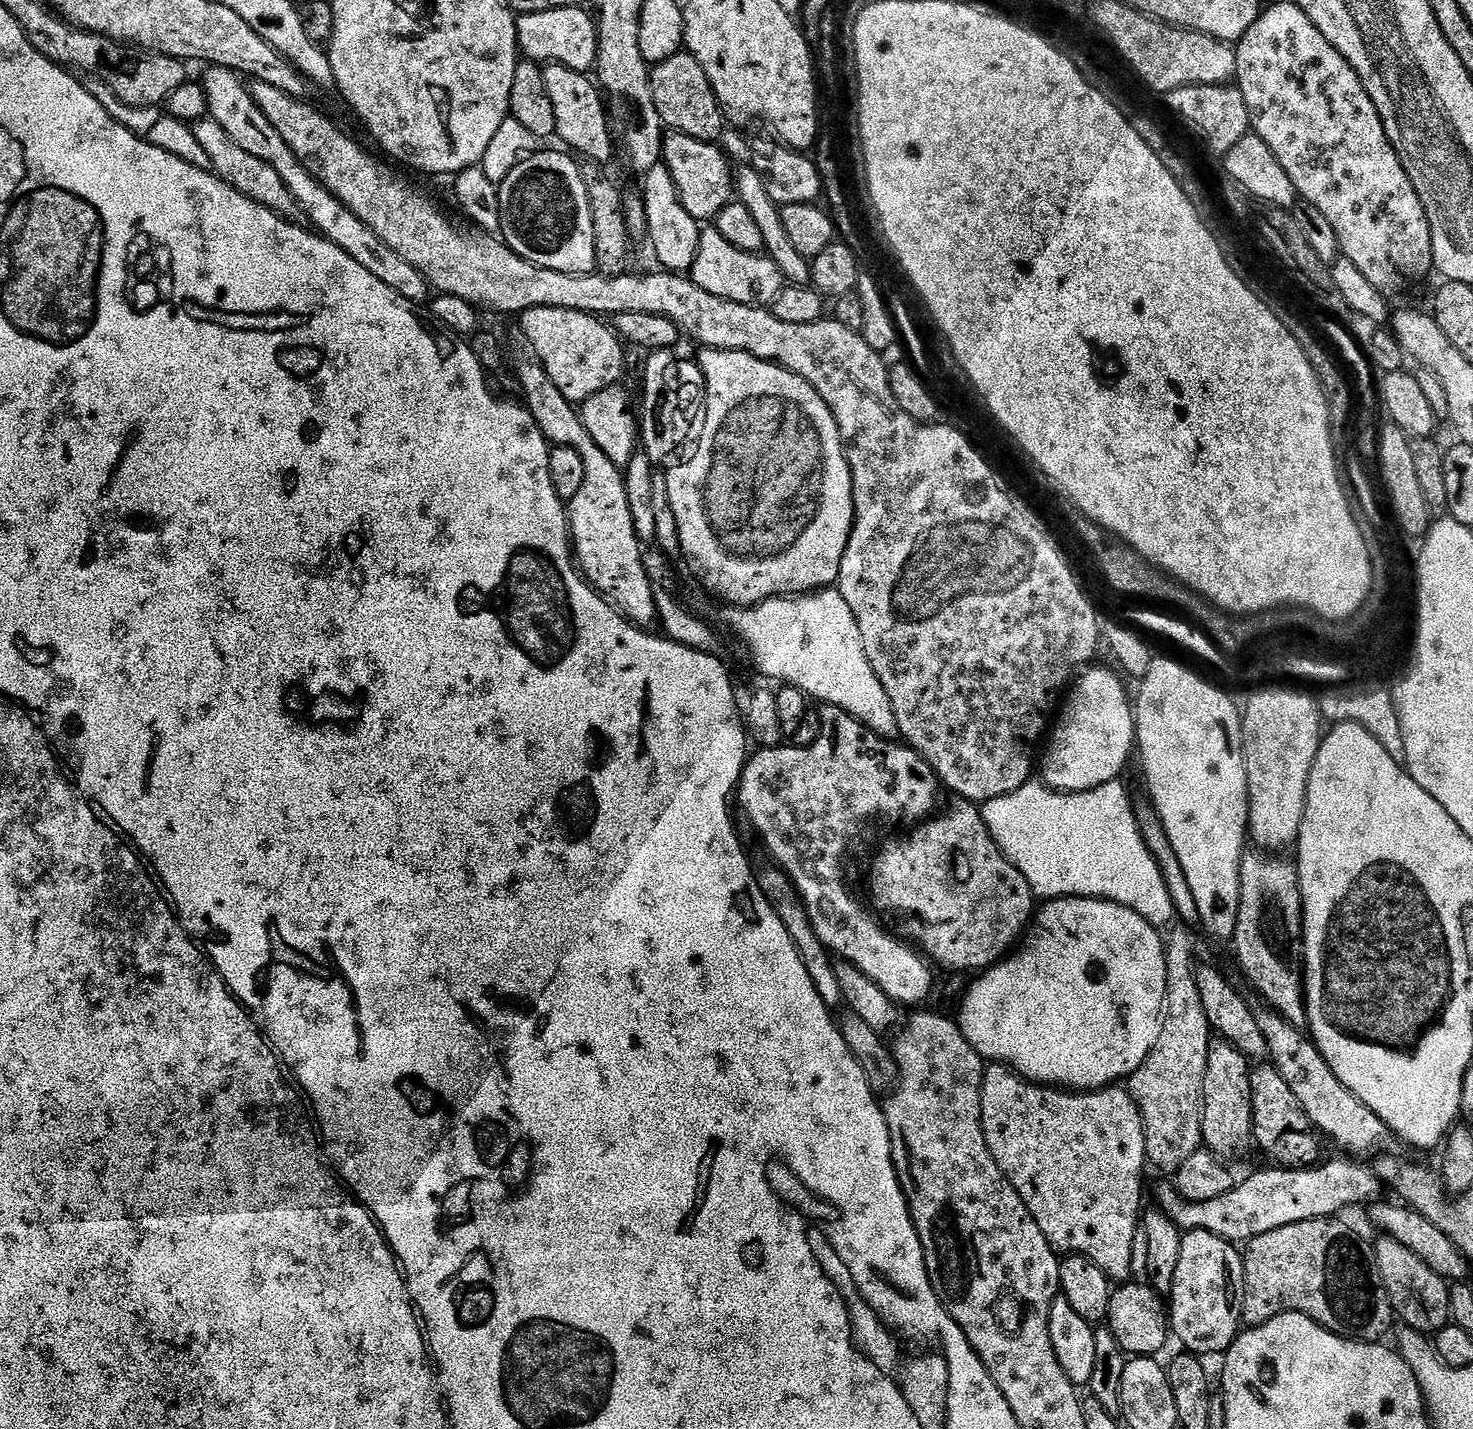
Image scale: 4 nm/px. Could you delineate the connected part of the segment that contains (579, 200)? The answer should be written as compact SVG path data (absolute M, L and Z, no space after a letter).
M540 151L519 160L499 181L499 235L512 251L532 264L566 274L595 273L594 222L590 222L581 165L575 164L567 151Z

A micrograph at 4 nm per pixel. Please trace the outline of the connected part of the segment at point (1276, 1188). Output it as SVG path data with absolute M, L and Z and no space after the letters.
M1344 1158L1344 1159L1348 1160L1332 1160L1326 1164L1321 1163L1315 1166L1308 1166L1308 1167L1305 1166L1303 1168L1285 1168L1283 1166L1270 1166L1272 1168L1256 1172L1250 1178L1246 1179L1242 1183L1240 1183L1239 1181L1236 1185L1233 1185L1233 1188L1230 1191L1224 1192L1222 1195L1219 1195L1218 1198L1208 1199L1206 1202L1202 1203L1198 1203L1196 1201L1189 1201L1185 1199L1171 1183L1162 1184L1156 1190L1156 1198L1159 1202L1159 1204L1157 1205L1159 1211L1162 1211L1165 1214L1167 1214L1167 1216L1170 1217L1171 1220L1174 1221L1177 1226L1179 1226L1182 1232L1187 1232L1190 1230L1206 1230L1214 1233L1220 1238L1229 1241L1230 1243L1244 1244L1247 1243L1249 1240L1252 1240L1254 1237L1258 1237L1261 1236L1262 1234L1269 1233L1270 1230L1277 1229L1280 1226L1292 1225L1294 1222L1300 1222L1300 1221L1332 1218L1335 1217L1336 1215L1339 1215L1340 1214L1339 1211L1348 1206L1354 1206L1356 1204L1362 1204L1364 1202L1366 1202L1366 1204L1375 1203L1381 1197L1379 1195L1381 1194L1382 1190L1384 1191L1383 1181L1380 1181L1380 1179L1377 1178L1375 1169L1372 1169L1369 1165L1368 1167L1366 1167L1362 1164L1352 1162L1350 1160L1353 1159L1350 1158Z

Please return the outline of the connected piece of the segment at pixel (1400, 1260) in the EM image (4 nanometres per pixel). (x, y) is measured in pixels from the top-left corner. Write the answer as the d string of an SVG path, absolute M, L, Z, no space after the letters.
M1381 1235L1379 1239L1380 1241L1375 1241L1374 1244L1376 1265L1386 1286L1392 1311L1398 1317L1399 1323L1425 1334L1435 1334L1441 1328L1447 1327L1452 1314L1448 1293L1449 1281L1434 1274L1434 1270L1430 1270L1430 1266L1426 1266L1426 1262L1418 1254L1414 1254L1414 1250L1402 1246L1402 1242L1386 1235Z

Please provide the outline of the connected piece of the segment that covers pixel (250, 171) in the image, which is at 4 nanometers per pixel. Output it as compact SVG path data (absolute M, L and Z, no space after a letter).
M197 120L191 125L191 130L202 149L206 150L206 155L210 158L210 169L219 179L238 190L238 194L266 206L286 220L296 222L301 219L302 213L296 199L290 194L290 190L286 190L282 174L278 174L278 170L274 170L270 162L262 162L262 158L254 158L254 154L242 150L242 146L238 146L238 142L234 142L234 138L230 138L230 134L226 134L226 130L222 130L222 126L218 126L216 120Z

